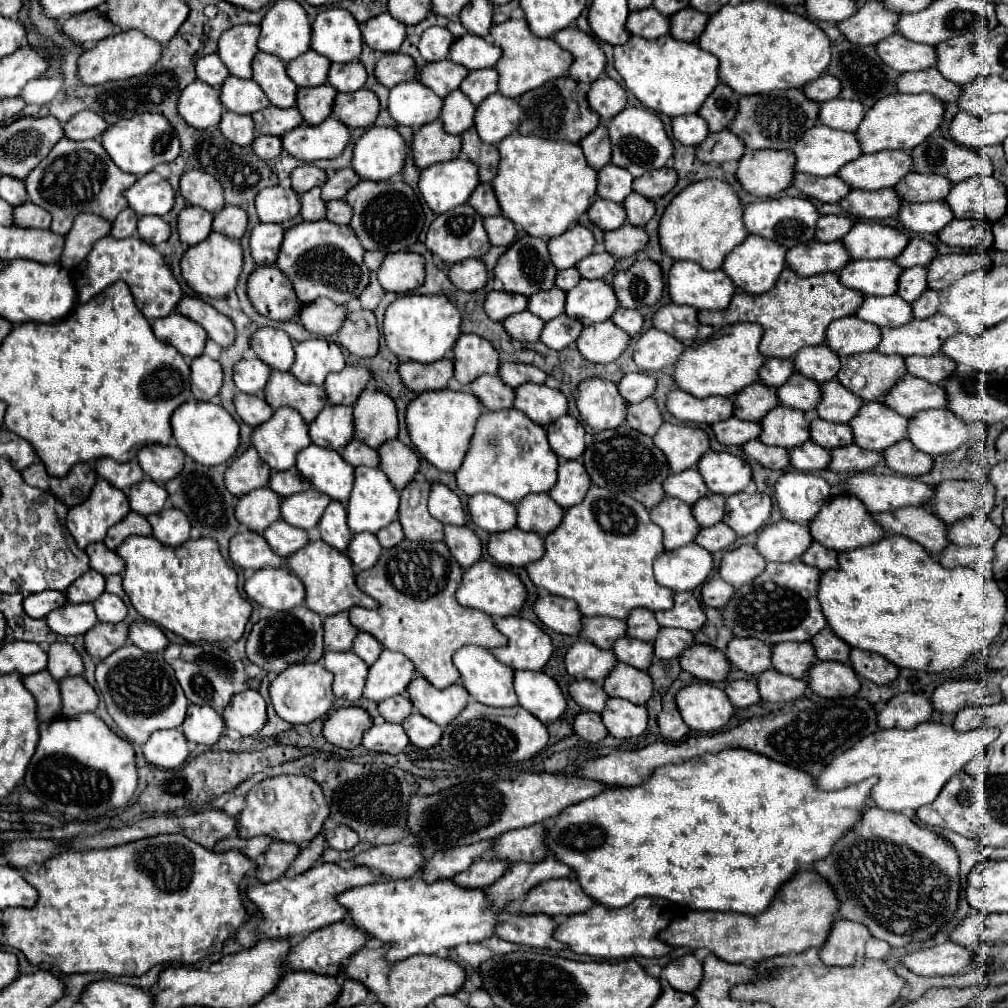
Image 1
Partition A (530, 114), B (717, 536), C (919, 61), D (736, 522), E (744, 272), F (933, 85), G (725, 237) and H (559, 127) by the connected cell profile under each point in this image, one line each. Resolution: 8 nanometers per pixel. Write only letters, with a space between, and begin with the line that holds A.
A H
B
C
D
E
F
G

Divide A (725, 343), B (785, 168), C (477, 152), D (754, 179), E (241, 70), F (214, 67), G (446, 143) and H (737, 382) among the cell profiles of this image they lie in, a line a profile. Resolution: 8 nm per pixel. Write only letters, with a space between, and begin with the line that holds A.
A H
B D
C
E
F
G

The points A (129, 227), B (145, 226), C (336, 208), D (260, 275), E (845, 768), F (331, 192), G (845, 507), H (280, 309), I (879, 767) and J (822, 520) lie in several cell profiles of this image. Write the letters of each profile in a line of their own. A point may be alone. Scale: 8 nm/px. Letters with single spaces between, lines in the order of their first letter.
A
B
C
D H
E I
F
G J

